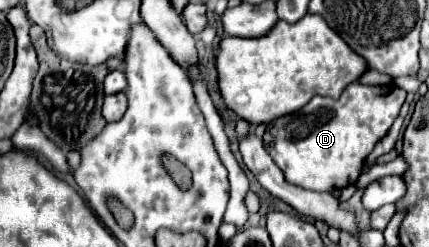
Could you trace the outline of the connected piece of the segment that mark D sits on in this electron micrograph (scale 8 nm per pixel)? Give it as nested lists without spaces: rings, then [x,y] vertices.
[[[358,81],[350,83],[338,99],[316,95],[302,107],[302,143],[300,111],[284,115],[270,123],[264,133],[264,147],[274,163],[284,171],[286,181],[310,191],[342,189],[358,181],[368,153],[378,139],[386,135],[406,99],[406,91],[396,85],[372,87]]]

